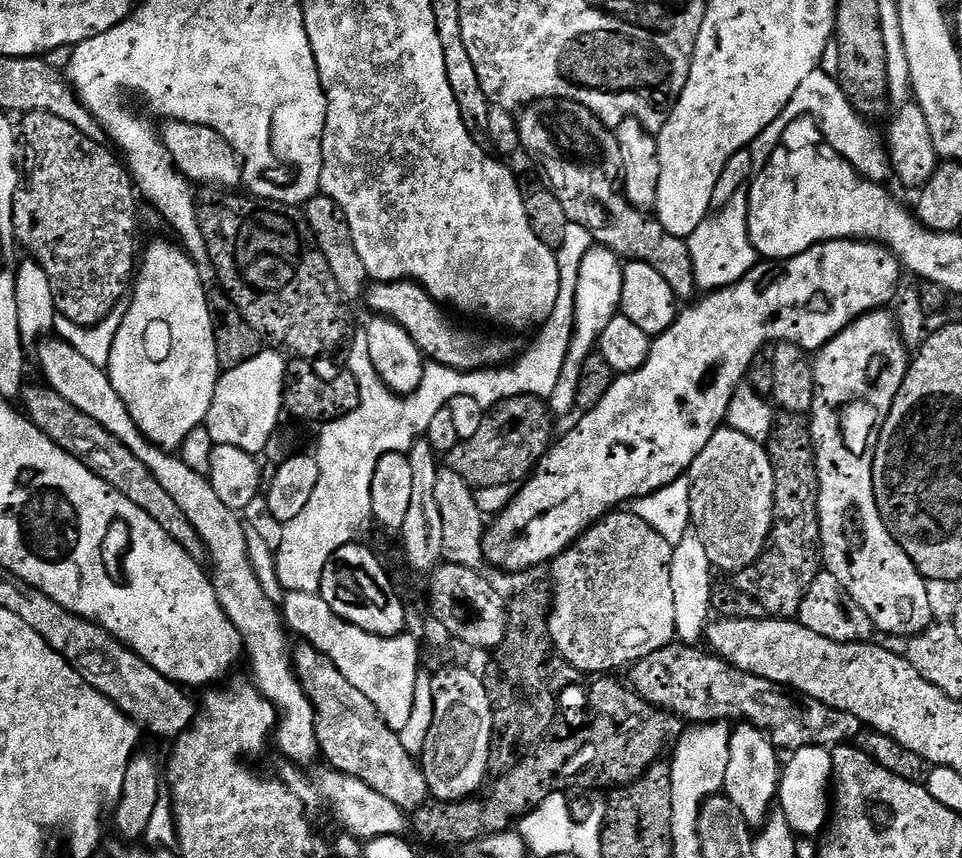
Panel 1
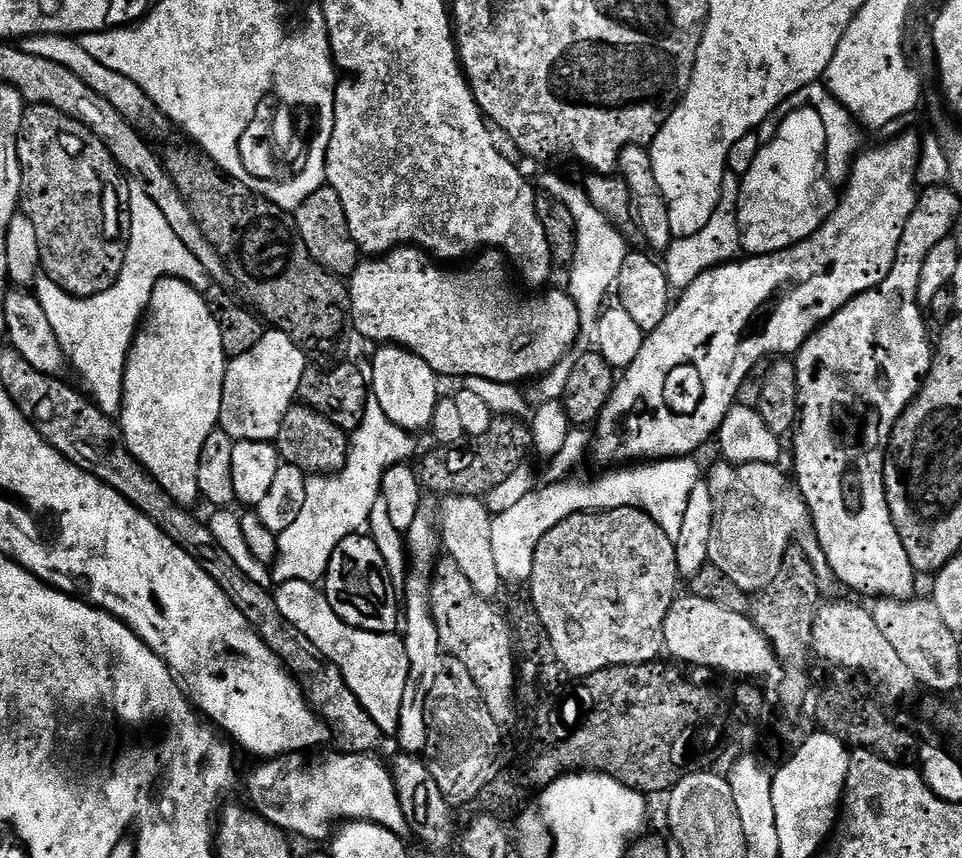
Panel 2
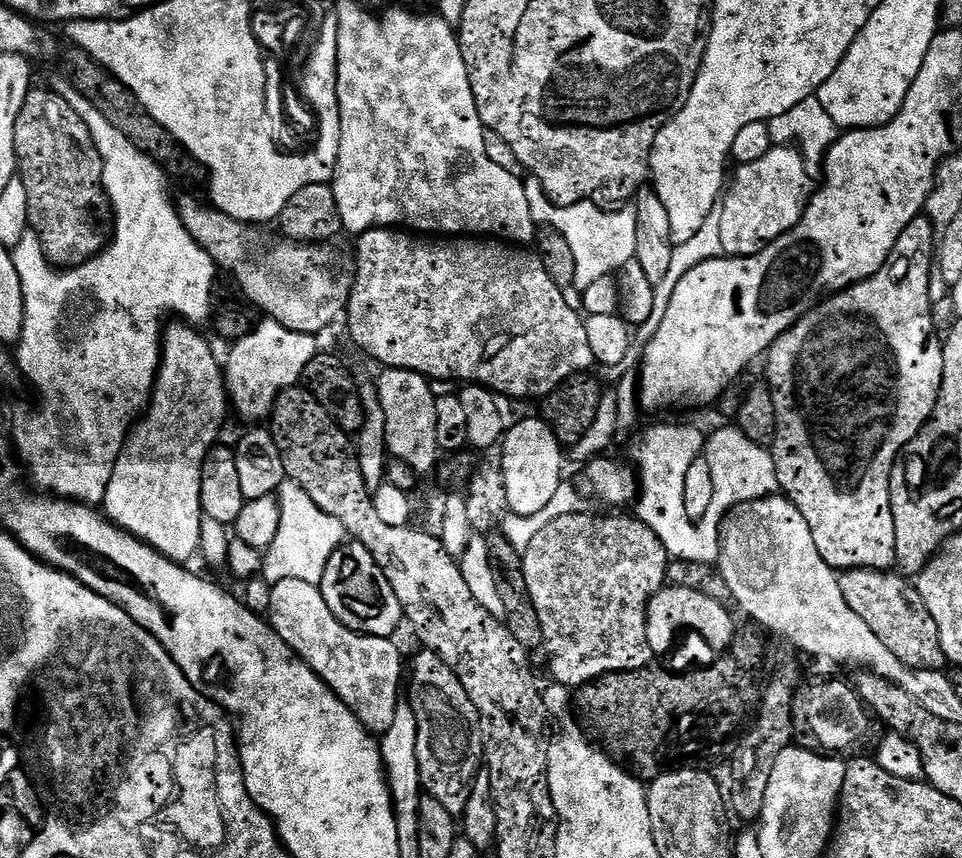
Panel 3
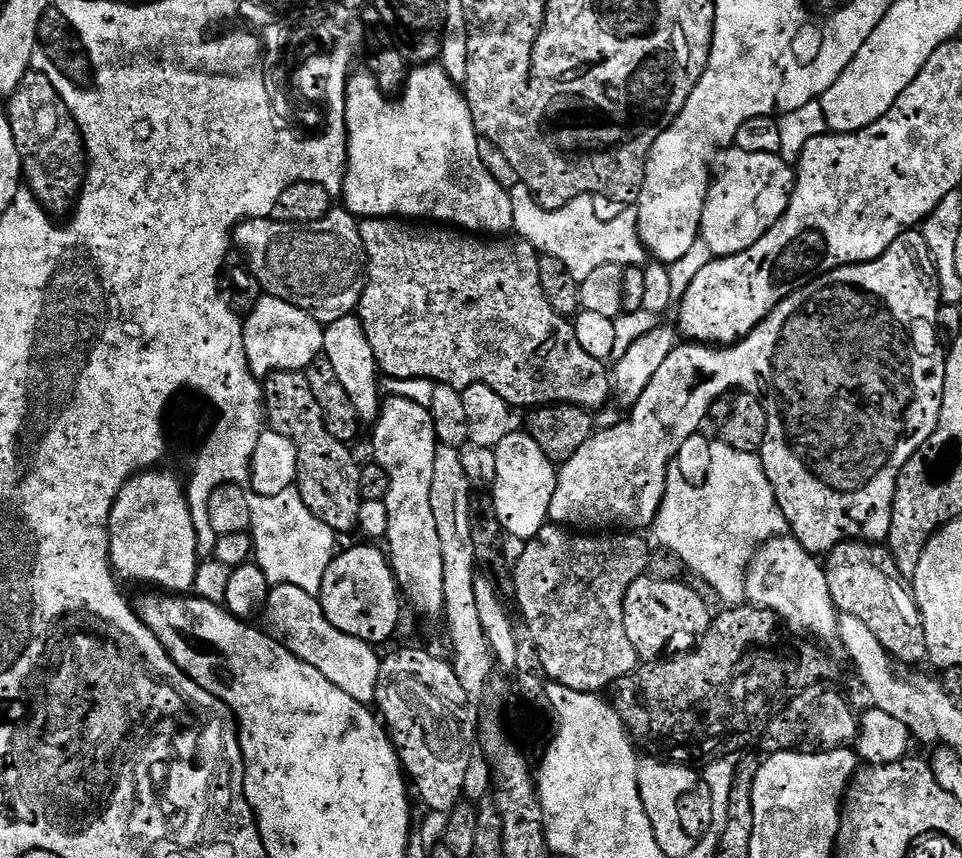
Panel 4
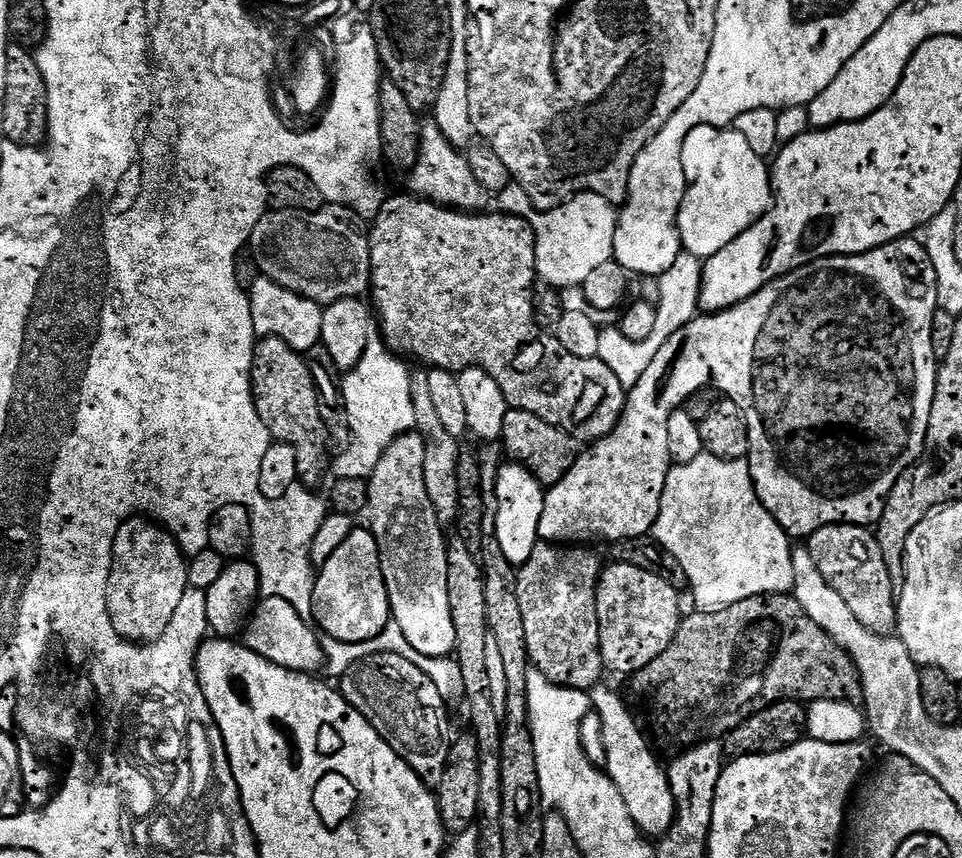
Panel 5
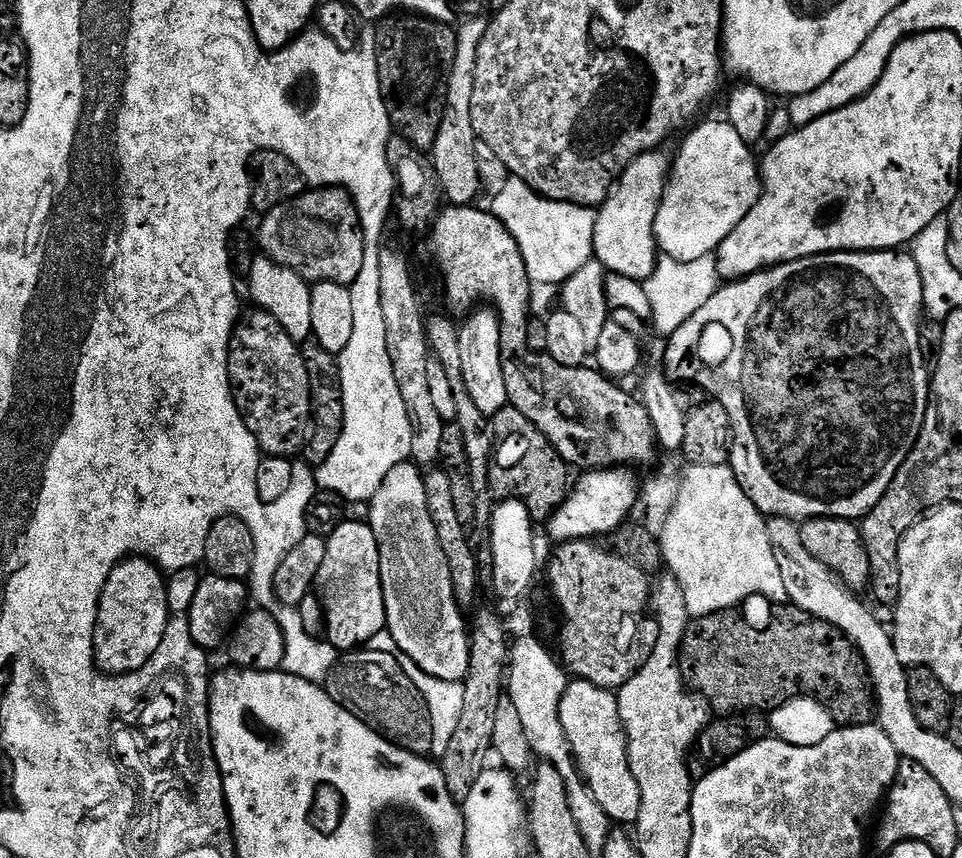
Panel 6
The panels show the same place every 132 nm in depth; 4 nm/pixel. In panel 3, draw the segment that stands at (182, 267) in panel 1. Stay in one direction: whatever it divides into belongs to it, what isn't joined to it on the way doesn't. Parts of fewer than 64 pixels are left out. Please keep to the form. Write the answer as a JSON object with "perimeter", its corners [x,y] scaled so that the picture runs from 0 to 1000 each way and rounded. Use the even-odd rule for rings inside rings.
{"perimeter":[[[183,375],[179,383],[172,386],[168,392],[168,414],[166,417],[166,431],[162,435],[162,451],[158,455],[158,469],[154,472],[148,488],[138,498],[133,513],[129,517],[127,529],[121,536],[119,548],[114,552],[114,566],[110,566],[110,576],[106,589],[107,600],[123,615],[129,617],[137,625],[142,625],[150,634],[155,634],[161,643],[167,643],[174,653],[184,655],[195,655],[200,647],[208,643],[208,619],[212,597],[208,593],[208,577],[210,576],[210,543],[216,527],[226,516],[225,507],[229,503],[229,493],[233,490],[233,474],[236,477],[239,471],[235,460],[235,438],[231,432],[231,424],[225,421],[220,406],[207,392],[203,381],[191,375]]]}

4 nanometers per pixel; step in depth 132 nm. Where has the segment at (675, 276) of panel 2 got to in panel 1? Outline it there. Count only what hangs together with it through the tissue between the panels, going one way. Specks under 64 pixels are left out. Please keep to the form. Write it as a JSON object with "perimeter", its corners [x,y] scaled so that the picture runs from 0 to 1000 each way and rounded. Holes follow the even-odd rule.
{"perimeter":[[[770,221],[763,226],[759,235],[752,238],[743,251],[728,261],[719,275],[714,276],[713,283],[719,302],[719,319],[723,325],[723,334],[733,341],[739,343],[746,336],[759,336],[781,312],[787,311],[788,295],[780,282],[778,267],[777,223]]]}

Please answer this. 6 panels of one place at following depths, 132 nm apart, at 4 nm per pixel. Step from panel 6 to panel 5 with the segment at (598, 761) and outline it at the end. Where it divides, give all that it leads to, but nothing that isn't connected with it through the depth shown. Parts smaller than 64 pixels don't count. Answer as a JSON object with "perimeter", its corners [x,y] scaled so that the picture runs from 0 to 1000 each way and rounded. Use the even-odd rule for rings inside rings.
{"perimeter":[[[621,800],[614,803],[613,821],[624,833],[624,853],[628,857],[628,881],[632,885],[630,899],[633,907],[642,916],[642,925],[647,925],[647,935],[651,935],[651,944],[655,944],[655,953],[674,977],[685,977],[692,973],[699,966],[699,958],[703,955],[705,935],[699,928],[699,910],[695,901],[686,896],[684,887],[678,882],[678,876],[674,873],[674,862],[665,854],[665,848],[661,845],[661,839],[657,836],[655,826],[649,822],[649,816],[640,807],[635,807],[629,800]]]}

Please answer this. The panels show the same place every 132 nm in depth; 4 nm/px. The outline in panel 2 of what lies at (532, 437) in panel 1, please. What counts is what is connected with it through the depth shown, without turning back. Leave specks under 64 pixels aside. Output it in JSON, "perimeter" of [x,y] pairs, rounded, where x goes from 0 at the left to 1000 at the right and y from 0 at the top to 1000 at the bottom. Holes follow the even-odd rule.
{"perimeter":[[[518,485],[512,488],[509,501],[507,501],[505,506],[492,509],[488,517],[490,517],[489,526],[483,529],[482,538],[478,540],[476,545],[470,545],[470,534],[466,529],[459,530],[458,534],[453,527],[445,530],[439,541],[435,543],[435,554],[438,565],[444,572],[446,570],[455,576],[454,578],[475,577],[503,580],[509,571],[517,569],[518,564],[522,564],[530,554],[541,547],[543,542],[546,542],[549,527],[551,529],[552,502],[550,498],[542,491]]]}

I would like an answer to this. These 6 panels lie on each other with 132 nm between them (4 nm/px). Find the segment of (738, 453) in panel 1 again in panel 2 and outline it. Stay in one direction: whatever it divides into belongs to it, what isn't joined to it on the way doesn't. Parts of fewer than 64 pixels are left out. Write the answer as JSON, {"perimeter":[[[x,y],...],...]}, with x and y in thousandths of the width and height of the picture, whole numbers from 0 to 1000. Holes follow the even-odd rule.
{"perimeter":[[[747,540],[734,555],[738,580],[742,580],[742,622],[738,622],[736,650],[746,664],[751,664],[751,669],[755,669],[755,674],[759,674],[759,678],[763,678],[763,683],[779,692],[789,692],[802,682],[814,664],[823,628],[841,619],[840,586],[826,563],[810,550],[807,541]]]}

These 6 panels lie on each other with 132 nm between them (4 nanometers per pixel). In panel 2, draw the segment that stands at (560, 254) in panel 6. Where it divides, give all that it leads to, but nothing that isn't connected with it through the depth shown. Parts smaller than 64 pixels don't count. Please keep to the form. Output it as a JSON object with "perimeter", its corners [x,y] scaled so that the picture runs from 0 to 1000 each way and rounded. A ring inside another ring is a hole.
{"perimeter":[[[565,205],[561,210],[560,218],[567,219],[569,227],[581,238],[587,238],[599,260],[599,300],[596,301],[590,322],[588,339],[601,358],[602,394],[596,406],[596,411],[584,420],[565,438],[560,439],[550,452],[547,460],[549,467],[560,473],[572,467],[583,467],[588,455],[588,446],[593,443],[593,435],[597,431],[600,415],[607,415],[611,410],[621,409],[623,400],[624,365],[629,358],[628,344],[637,339],[642,319],[647,315],[647,305],[652,301],[655,293],[654,286],[649,286],[650,272],[636,261],[629,252],[616,240],[602,213],[589,214],[582,205]]]}

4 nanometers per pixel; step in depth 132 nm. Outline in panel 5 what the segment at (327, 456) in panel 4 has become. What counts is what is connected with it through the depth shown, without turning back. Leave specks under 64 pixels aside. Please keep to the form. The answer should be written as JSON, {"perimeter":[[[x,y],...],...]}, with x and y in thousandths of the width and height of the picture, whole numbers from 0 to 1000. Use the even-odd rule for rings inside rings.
{"perimeter":[[[273,393],[262,418],[262,463],[268,487],[272,487],[277,501],[281,501],[284,514],[306,524],[310,538],[309,561],[317,569],[327,570],[328,563],[343,550],[343,509],[333,481],[333,462],[328,458],[321,421],[289,394]]]}

